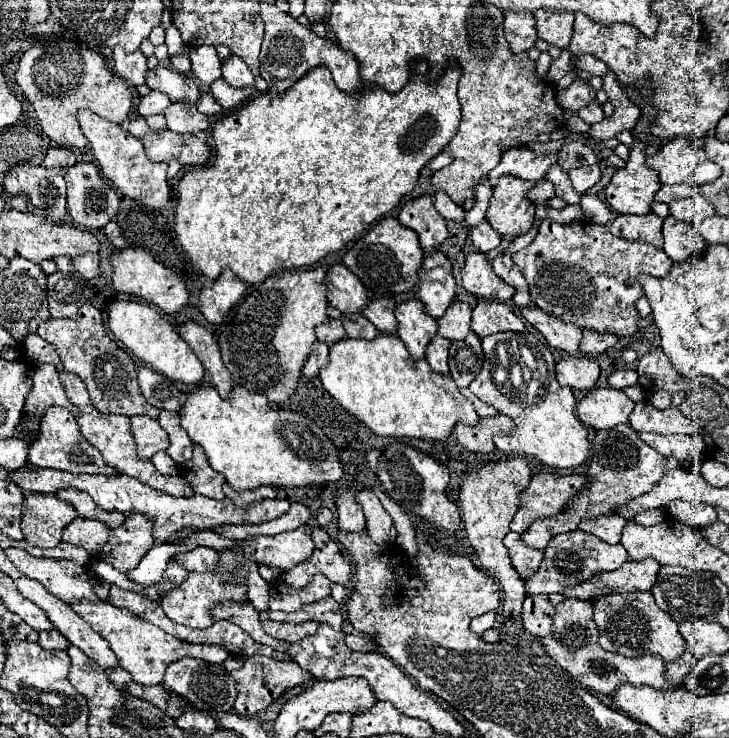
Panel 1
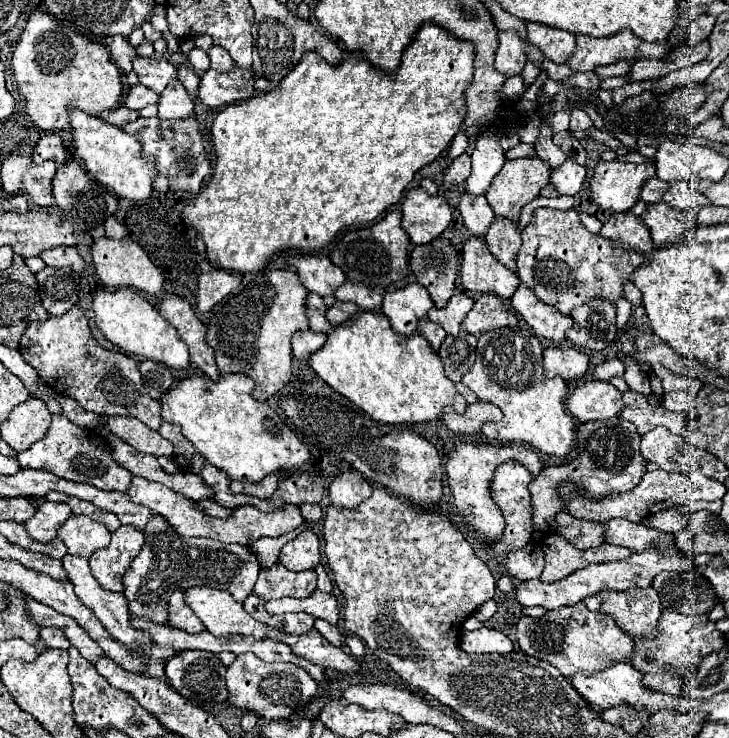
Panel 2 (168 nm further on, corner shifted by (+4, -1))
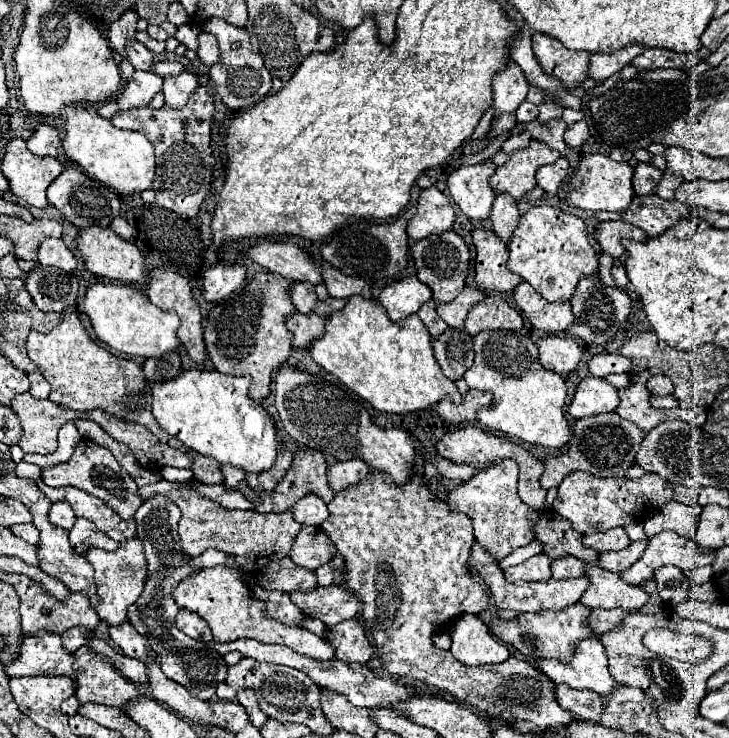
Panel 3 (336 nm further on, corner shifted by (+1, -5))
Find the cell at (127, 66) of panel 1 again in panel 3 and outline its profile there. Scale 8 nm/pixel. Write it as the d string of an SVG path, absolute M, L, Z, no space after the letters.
M127 10L123 14L123 18L115 20L111 26L109 26L109 42L111 42L111 48L125 56L125 42L127 38L133 38L135 36L135 26L137 26L137 20L139 16L135 14L135 10Z

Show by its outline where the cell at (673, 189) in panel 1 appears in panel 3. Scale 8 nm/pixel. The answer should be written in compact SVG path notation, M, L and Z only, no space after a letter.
M639 162L635 166L635 174L633 174L633 190L635 190L635 194L637 196L653 194L661 176L663 176L663 172L659 168Z

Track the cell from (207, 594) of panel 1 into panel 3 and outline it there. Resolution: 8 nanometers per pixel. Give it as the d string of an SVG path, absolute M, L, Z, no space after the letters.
M179 610L175 624L181 632L185 632L187 636L191 636L195 640L201 640L201 642L213 640L213 634L211 634L211 628L207 626L207 622L189 610Z

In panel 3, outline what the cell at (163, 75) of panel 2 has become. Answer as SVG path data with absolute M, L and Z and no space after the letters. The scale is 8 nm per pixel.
M131 40L131 42L127 42L125 52L127 52L129 62L131 62L137 70L151 70L153 58L151 58L151 52L149 52L143 44L139 44L137 40Z

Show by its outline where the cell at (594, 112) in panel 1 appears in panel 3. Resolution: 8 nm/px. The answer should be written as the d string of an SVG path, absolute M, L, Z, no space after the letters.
M585 120L567 126L567 130L565 130L565 134L563 134L563 140L565 140L565 144L567 144L569 148L581 146L587 138L589 138L589 130L587 130L587 122L585 122Z

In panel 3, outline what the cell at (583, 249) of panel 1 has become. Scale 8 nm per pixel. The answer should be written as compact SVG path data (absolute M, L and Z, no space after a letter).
M533 206L521 214L509 240L507 266L511 272L529 282L547 302L569 300L579 278L599 272L597 252L589 242L585 222L551 206Z

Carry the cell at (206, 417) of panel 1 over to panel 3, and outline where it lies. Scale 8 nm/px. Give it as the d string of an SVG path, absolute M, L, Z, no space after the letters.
M193 368L193 370L185 370L185 372L181 372L177 378L173 378L173 380L167 380L167 382L153 382L153 384L149 384L149 388L151 388L151 396L153 396L153 416L157 418L157 422L159 422L159 426L169 434L169 436L175 436L175 438L179 438L185 446L189 446L191 450L195 450L195 452L199 452L199 454L203 454L203 456L211 456L211 458L215 458L217 462L221 462L221 464L233 464L233 466L241 466L245 472L263 472L263 470L269 470L273 464L275 464L275 458L277 458L277 438L275 438L275 424L271 422L271 418L269 418L269 414L265 412L265 408L261 408L257 402L253 402L249 396L247 396L247 392L249 392L249 384L251 384L251 378L247 378L247 376L227 376L227 374L221 374L221 372L217 372L217 370L213 370L213 372L209 372L209 370L199 370L199 368Z

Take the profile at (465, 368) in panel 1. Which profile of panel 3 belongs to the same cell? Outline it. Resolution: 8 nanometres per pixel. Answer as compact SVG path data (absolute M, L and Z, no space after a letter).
M447 328L433 340L433 350L443 374L453 382L473 364L473 338L465 328Z

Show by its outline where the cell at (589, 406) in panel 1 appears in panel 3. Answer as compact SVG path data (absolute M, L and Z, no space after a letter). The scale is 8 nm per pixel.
M587 376L579 382L567 412L573 418L583 418L583 416L597 416L603 412L613 412L617 406L619 406L617 388L603 378Z

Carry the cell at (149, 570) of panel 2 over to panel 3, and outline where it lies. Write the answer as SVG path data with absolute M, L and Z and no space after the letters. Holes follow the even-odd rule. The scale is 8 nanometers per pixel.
M163 494L151 496L135 512L137 538L145 546L149 576L147 576L143 594L139 596L139 602L135 602L129 610L129 622L135 626L135 630L139 634L149 638L147 646L149 646L151 654L155 656L155 660L159 662L163 674L167 674L167 678L185 686L191 694L195 694L195 698L213 700L215 686L219 682L223 682L223 678L227 678L227 664L221 654L217 654L213 648L209 648L209 644L187 638L187 634L183 634L175 626L175 614L179 612L179 606L171 598L171 590L183 580L183 576L189 576L193 572L199 572L203 568L211 568L217 564L227 564L227 566L239 570L243 574L243 580L247 580L247 574L243 572L241 566L235 566L233 558L227 558L223 552L213 550L213 548L203 552L203 556L191 558L191 560L185 560L183 556L179 556L179 534L177 534L179 518L181 518L181 512L179 512L177 504L171 502ZM183 562L187 562L187 564L183 564Z

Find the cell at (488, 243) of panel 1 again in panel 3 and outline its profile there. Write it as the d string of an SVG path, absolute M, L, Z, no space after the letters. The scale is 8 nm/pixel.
M481 162L473 166L461 166L447 178L451 198L471 220L487 220L491 216L495 194L489 186L489 176L493 170L493 164Z

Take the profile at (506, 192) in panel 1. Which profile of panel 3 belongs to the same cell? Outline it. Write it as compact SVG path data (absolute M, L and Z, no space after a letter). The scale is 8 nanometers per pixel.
M531 140L527 148L511 152L507 162L495 168L493 176L489 178L491 188L507 192L515 200L519 200L525 192L529 192L535 186L535 172L543 164L551 164L557 158L559 158L557 150L549 148L545 142Z

